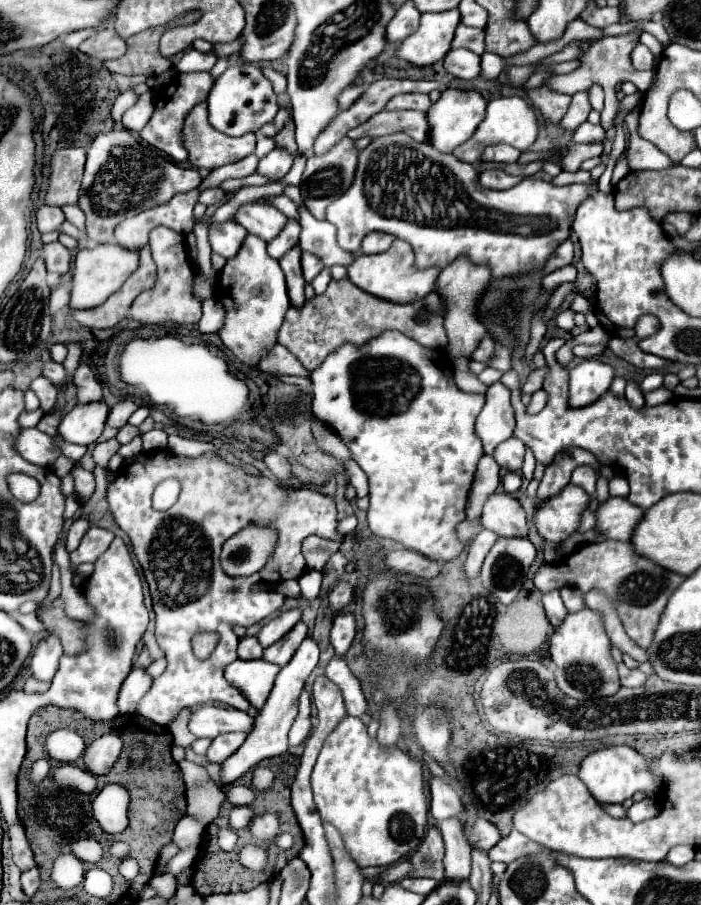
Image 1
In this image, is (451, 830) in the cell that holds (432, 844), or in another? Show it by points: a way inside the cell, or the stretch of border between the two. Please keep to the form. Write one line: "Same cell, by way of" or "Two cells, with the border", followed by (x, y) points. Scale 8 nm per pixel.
Two cells, with the border (439, 827), (439, 831), (442, 833), (443, 841), (445, 844), (445, 854), (443, 857), (443, 865), (445, 866), (445, 879)

